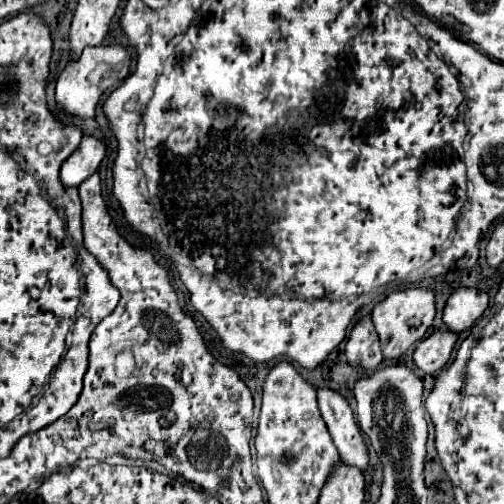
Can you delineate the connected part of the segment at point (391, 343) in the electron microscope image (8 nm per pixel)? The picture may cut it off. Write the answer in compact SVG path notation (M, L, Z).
M403 289L393 291L387 299L383 299L379 305L375 305L375 311L371 315L375 331L379 335L381 351L387 361L397 361L411 349L415 343L419 343L427 329L431 327L435 317L435 297L429 289Z

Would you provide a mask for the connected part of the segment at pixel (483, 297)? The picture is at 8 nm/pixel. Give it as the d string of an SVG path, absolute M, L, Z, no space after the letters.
M459 287L447 299L447 305L443 311L443 323L447 325L449 331L463 333L469 327L473 327L475 321L481 319L487 305L489 305L489 297L485 291Z

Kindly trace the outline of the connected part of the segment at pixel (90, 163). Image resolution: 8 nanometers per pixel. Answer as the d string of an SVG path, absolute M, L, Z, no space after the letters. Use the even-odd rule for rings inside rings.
M83 137L77 151L61 167L61 183L65 187L79 187L87 177L97 173L105 157L103 141L95 137Z

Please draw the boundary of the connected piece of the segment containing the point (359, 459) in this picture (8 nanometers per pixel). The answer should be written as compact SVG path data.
M317 389L321 417L331 433L331 439L341 455L341 461L349 467L365 471L369 467L369 451L363 441L361 429L355 423L349 403L331 389Z

